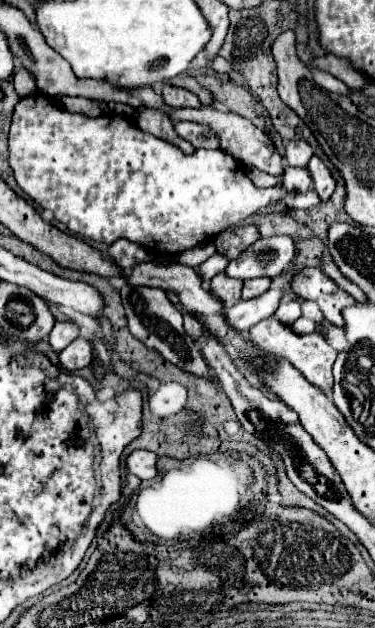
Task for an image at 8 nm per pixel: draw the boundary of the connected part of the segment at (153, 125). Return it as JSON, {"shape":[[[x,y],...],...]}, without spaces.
{"shape":[[[138,108],[138,116],[136,116],[136,124],[140,130],[154,134],[166,142],[176,144],[184,154],[190,154],[194,150],[192,144],[188,144],[188,140],[180,138],[174,132],[174,124],[172,118],[166,112],[160,112],[158,108]]]}

